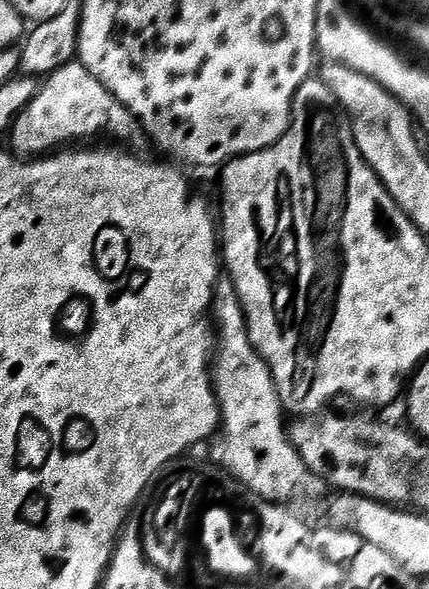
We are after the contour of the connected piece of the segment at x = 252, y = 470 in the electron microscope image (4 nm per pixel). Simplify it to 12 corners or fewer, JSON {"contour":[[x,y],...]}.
{"contour":[[230,281],[216,285],[222,463],[256,496],[321,499]]}

